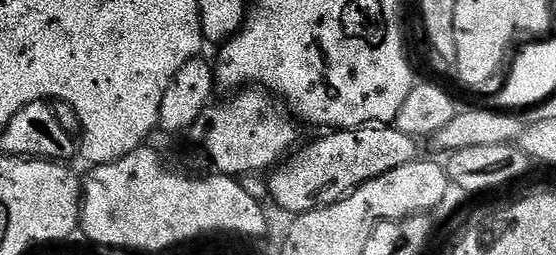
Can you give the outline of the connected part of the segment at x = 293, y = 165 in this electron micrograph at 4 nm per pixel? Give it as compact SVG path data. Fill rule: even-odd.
M394 126L344 128L331 130L320 136L323 136L320 140L315 140L312 144L307 145L304 143L298 150L292 151L270 173L271 181L268 182L267 188L271 191L276 206L284 208L285 211L291 212L290 214L312 212L318 208L335 204L354 192L356 188L360 188L365 182L369 182L373 178L381 178L381 174L389 174L389 170L397 170L397 166L405 166L420 155L420 141L409 134L401 134L401 130L397 130Z

